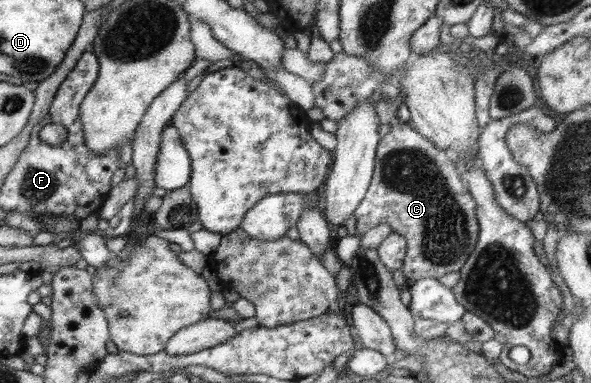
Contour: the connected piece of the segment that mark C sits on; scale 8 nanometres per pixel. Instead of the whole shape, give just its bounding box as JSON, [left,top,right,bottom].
[354,113,478,282]

